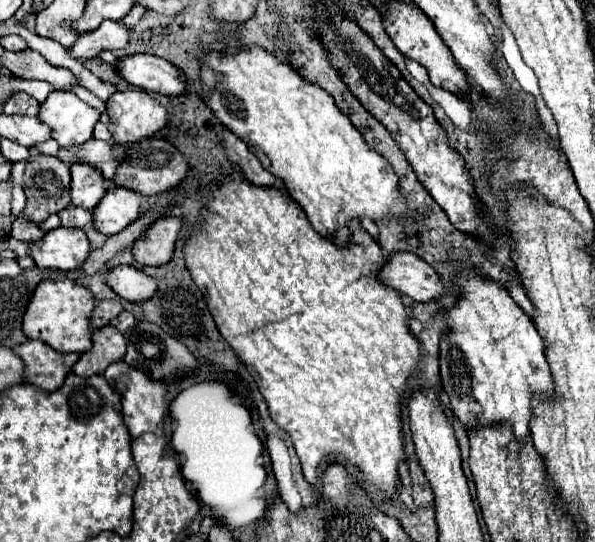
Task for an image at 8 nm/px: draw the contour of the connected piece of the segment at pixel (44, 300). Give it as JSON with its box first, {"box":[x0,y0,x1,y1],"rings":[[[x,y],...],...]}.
{"box":[22,279,96,353],"rings":[[[64,279],[64,281],[40,281],[22,319],[22,331],[28,339],[40,339],[60,353],[84,353],[92,345],[92,325],[90,315],[96,299],[82,285]]]}

